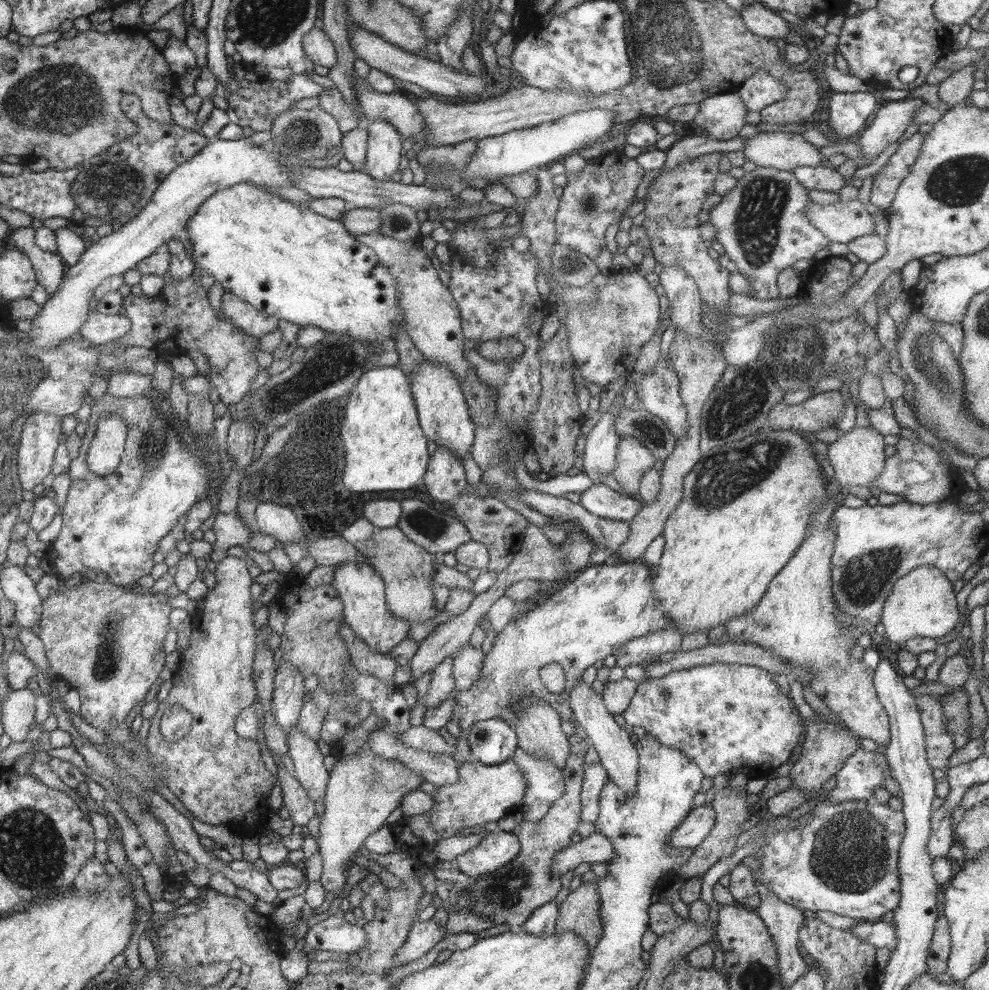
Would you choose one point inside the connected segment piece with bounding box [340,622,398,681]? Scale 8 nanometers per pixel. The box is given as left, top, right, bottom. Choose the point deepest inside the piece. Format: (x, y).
(367, 660)

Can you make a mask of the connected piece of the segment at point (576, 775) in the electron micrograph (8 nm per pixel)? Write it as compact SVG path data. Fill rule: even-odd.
M573 734L568 738L570 754L563 768L564 796L558 798L548 810L544 818L537 822L522 821L518 828L519 843L522 844L520 855L510 865L472 878L470 888L462 890L467 894L470 890L471 904L462 909L464 914L478 914L492 922L492 926L506 924L513 929L521 929L533 916L536 909L547 905L560 892L560 878L552 873L556 857L573 844L571 836L578 829L580 814L583 812L584 754L588 750L588 742L580 735Z

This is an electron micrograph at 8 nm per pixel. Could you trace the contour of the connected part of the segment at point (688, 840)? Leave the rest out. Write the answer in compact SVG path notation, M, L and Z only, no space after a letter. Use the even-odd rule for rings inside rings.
M709 804L698 806L687 821L668 837L668 848L696 848L710 835L715 826L716 812Z

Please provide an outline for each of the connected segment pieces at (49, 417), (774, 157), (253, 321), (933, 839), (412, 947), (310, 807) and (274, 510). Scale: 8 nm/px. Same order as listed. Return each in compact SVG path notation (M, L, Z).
M35 412L25 420L20 436L20 482L24 490L32 490L52 472L52 463L62 435L62 418L52 413Z
M786 128L779 132L761 132L747 138L743 146L745 158L758 166L789 170L797 166L822 166L822 155L799 132Z
M228 290L222 297L221 313L244 334L254 338L268 336L278 328L279 324L278 318L257 310L252 304L238 298L237 294Z
M944 806L934 811L931 818L928 854L932 860L949 858L949 850L953 846L952 818L955 810L944 810Z
M433 918L427 922L417 921L416 925L412 926L406 944L395 954L395 962L399 962L399 964L415 963L428 950L432 950L446 933L447 930L436 924Z
M278 767L277 776L282 789L282 807L288 810L294 825L306 829L310 820L316 816L315 802L308 798L308 792L296 778L293 778L292 772L284 767Z
M271 500L259 501L255 508L255 517L258 532L276 537L280 544L292 542L298 537L302 541L307 535L290 508Z

